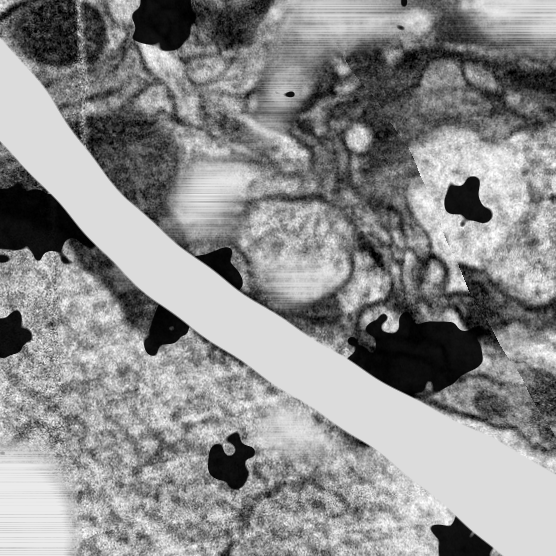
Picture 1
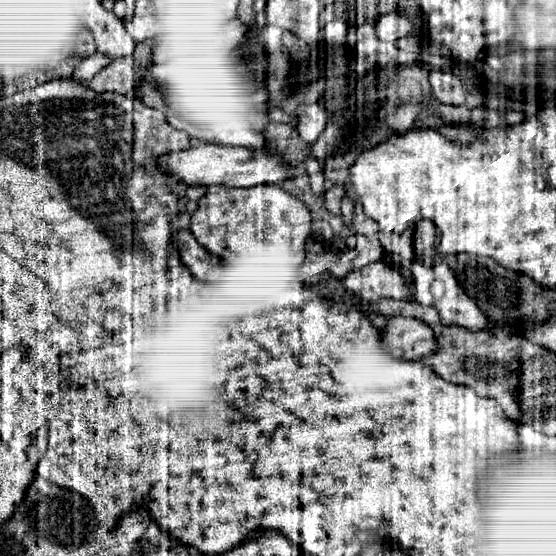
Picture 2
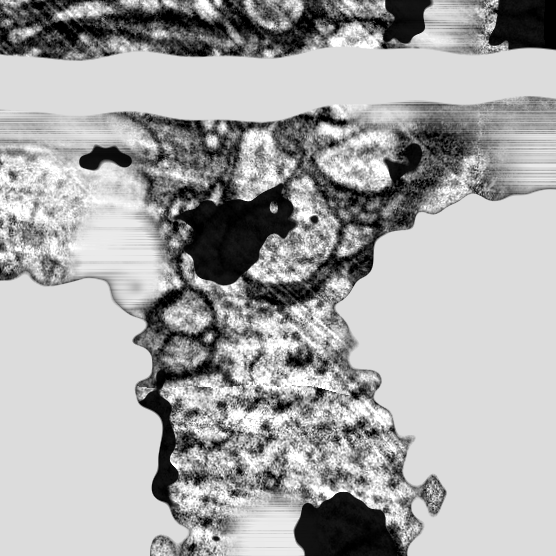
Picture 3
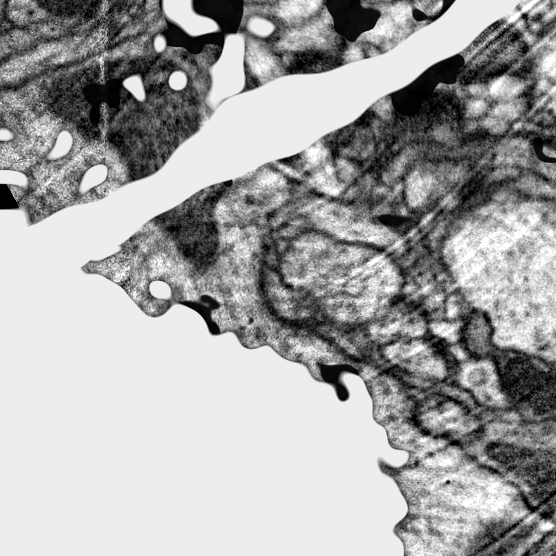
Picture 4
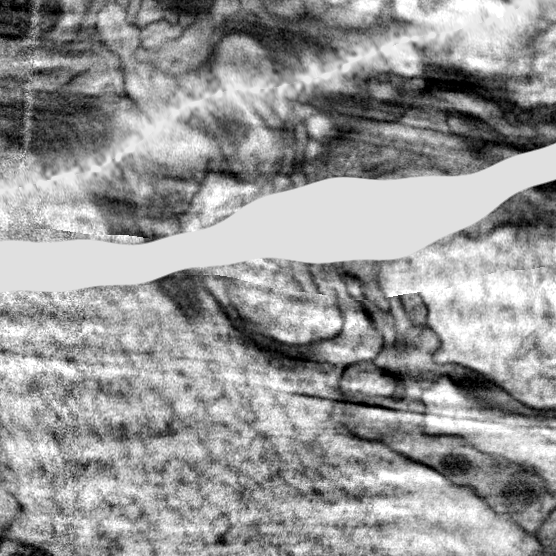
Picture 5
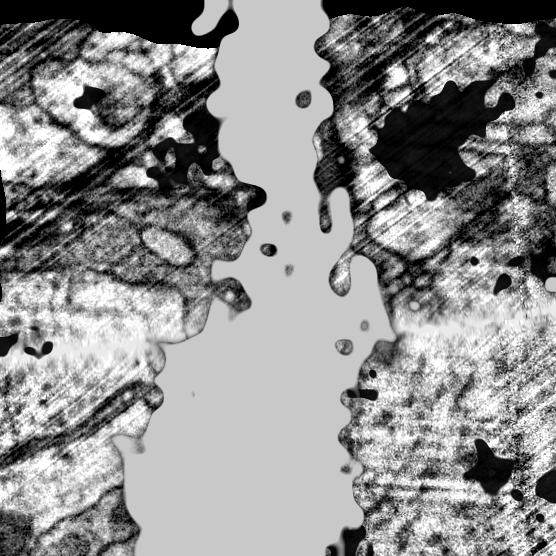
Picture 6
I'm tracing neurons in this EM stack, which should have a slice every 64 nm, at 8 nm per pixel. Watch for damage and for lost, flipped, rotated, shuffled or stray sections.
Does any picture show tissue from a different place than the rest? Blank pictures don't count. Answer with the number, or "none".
none

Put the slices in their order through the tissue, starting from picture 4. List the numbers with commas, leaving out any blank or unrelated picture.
4, 2, 1, 5, 3, 6

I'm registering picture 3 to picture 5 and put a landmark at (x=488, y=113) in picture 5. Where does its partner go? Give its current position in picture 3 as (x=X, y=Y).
(x=49, y=17)

